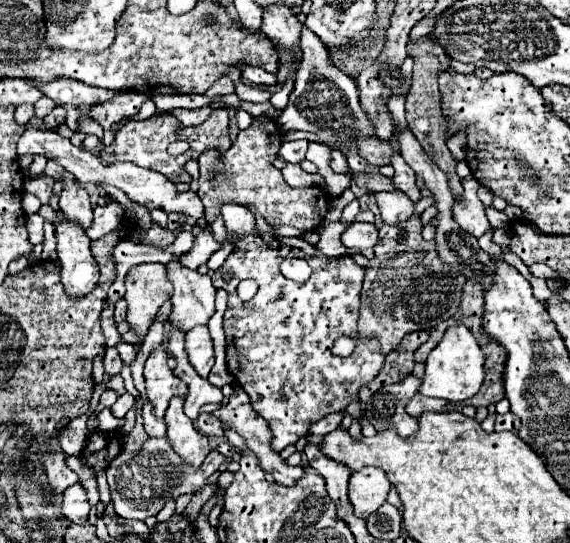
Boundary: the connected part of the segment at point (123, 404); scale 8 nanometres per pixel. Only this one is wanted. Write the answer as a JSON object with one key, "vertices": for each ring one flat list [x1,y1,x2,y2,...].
{"vertices":[[124,393,118,397,118,401,112,405,112,415,114,417,124,417,134,405,134,397,130,393]]}

